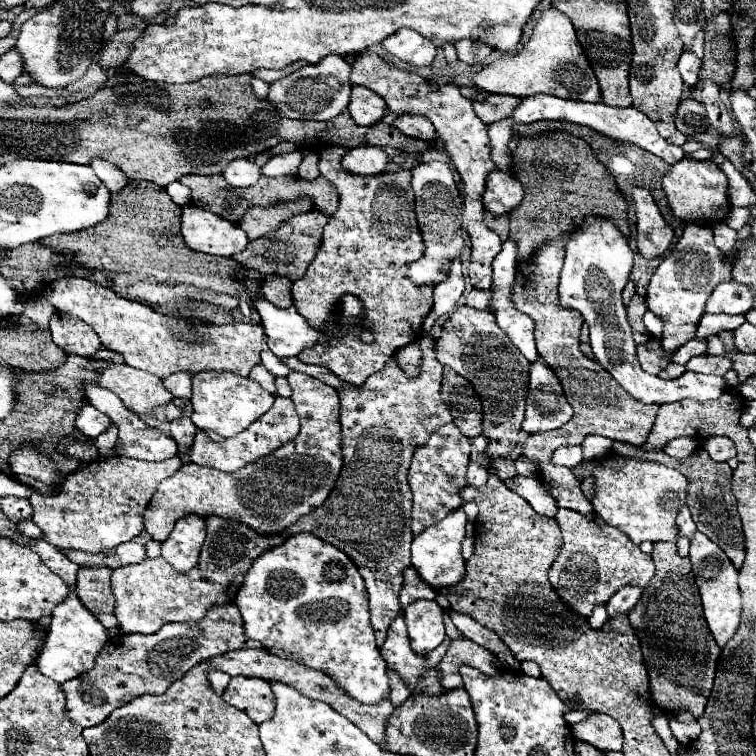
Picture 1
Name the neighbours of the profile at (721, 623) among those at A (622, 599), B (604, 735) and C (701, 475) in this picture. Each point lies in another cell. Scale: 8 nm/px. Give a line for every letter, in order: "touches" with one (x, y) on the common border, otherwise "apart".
A: apart
B: apart
C: touches (720, 548)

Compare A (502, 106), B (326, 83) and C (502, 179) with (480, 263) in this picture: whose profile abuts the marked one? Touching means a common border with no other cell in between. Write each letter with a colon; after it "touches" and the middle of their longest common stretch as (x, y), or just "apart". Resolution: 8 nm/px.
A: touches (478, 116)
B: touches (350, 72)
C: touches (484, 189)

